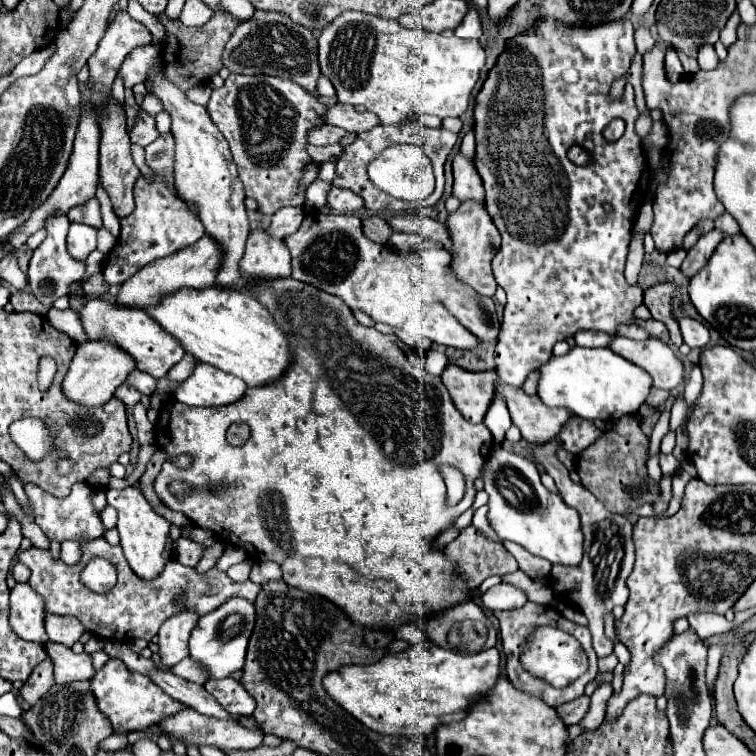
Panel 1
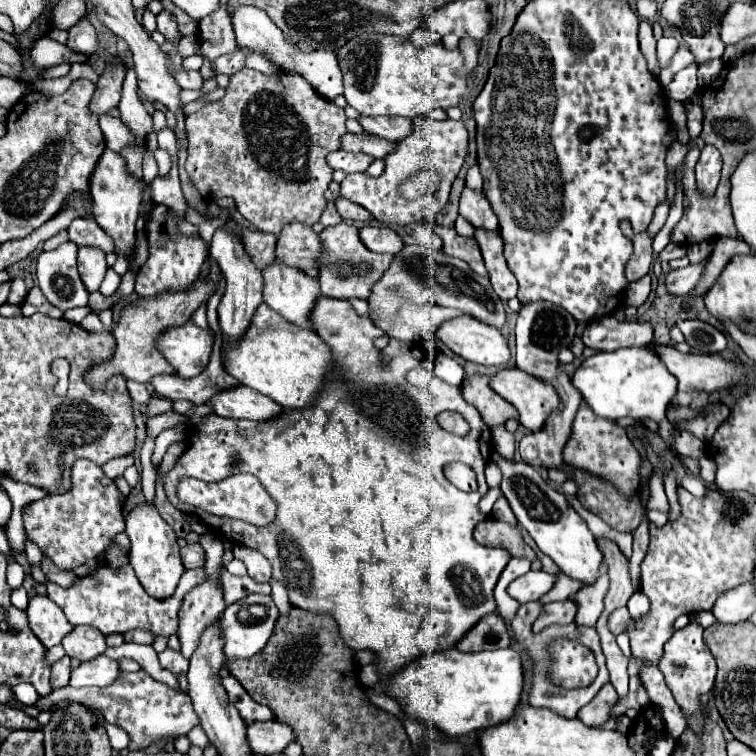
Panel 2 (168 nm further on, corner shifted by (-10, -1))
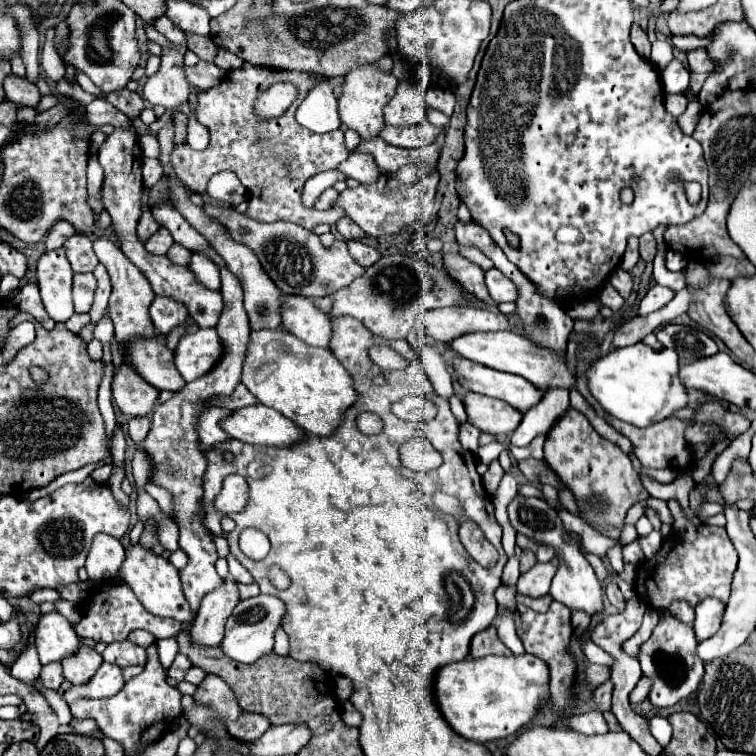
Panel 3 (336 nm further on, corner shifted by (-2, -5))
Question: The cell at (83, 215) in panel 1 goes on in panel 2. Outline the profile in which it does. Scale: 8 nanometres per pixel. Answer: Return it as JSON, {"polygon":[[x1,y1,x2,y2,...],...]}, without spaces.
{"polygon":[[93,217,75,219,67,231,69,231,69,239,75,241,77,245,95,245,95,247,103,249,105,253,115,249,115,243,111,241,111,237,107,237,107,233,103,233,103,229,99,229,99,225,93,221]]}

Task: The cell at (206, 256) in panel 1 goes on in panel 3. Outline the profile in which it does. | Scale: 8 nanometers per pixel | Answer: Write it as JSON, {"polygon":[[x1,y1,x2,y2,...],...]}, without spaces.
{"polygon":[[157,335,155,339,135,339,131,341,125,361,135,367,135,371,155,385,159,391,179,391,185,387,183,377,179,377,179,371,173,363,173,353,165,347,163,335]]}

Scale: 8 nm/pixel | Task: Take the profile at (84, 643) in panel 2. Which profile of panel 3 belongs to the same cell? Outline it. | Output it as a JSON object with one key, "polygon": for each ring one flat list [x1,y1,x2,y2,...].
{"polygon":[[81,645,75,655,63,659,63,677,71,685,83,685,91,681,91,677,95,675,101,663,103,663,103,657,95,649]]}

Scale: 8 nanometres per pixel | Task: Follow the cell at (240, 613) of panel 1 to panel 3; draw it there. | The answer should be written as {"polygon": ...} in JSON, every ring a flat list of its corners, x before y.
{"polygon":[[257,595,241,601,235,607,233,615,227,619,225,639,221,643,225,655,229,655,239,663,255,663,263,655,271,653,275,643,275,633,283,625,283,617,285,617,285,605,273,595]]}

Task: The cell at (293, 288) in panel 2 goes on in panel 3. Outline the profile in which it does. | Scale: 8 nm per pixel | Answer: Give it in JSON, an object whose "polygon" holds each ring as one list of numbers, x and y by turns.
{"polygon":[[283,295,283,327,307,345,329,349,331,319,307,297]]}

